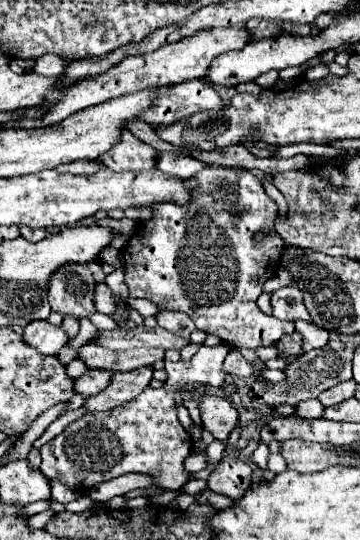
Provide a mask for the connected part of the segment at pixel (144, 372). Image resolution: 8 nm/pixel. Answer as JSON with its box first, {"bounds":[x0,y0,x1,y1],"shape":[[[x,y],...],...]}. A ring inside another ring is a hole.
{"bounds":[84,367,152,413],"shape":[[[138,367],[134,371],[126,371],[126,373],[114,373],[110,377],[110,385],[100,391],[94,397],[88,397],[84,401],[84,409],[88,413],[96,413],[96,411],[112,411],[114,407],[128,403],[130,399],[136,399],[146,385],[152,379],[152,367]]]}

